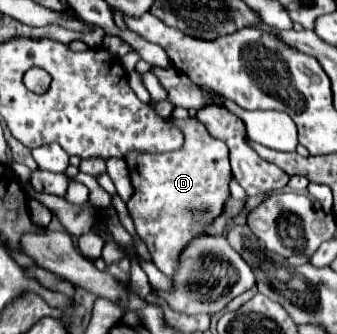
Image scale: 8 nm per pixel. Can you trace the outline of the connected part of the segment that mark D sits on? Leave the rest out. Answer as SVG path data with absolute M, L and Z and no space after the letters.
M189 117L185 121L183 119L171 119L171 121L175 121L175 125L179 125L179 129L183 129L183 135L185 135L185 143L179 151L157 153L157 155L131 153L131 157L127 157L131 183L135 189L131 201L127 203L129 215L133 217L137 235L141 237L141 241L147 245L151 253L151 261L159 271L163 271L169 277L171 273L175 273L177 257L187 245L187 241L191 241L199 233L205 233L205 227L219 217L223 203L229 197L229 179L231 179L227 145L223 141L211 137L211 133L205 129L205 125L199 119Z

